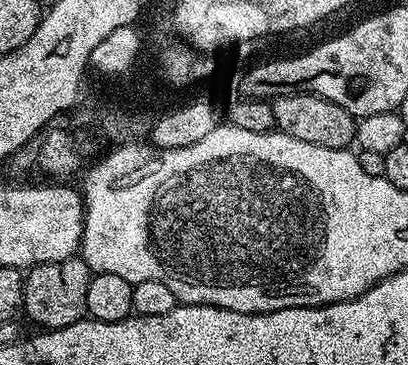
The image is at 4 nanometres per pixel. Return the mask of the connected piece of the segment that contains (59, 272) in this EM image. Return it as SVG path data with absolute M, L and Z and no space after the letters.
M80 255L68 256L59 262L37 264L23 276L21 302L26 312L41 330L71 326L76 320L87 316L87 286L91 273L87 262Z

